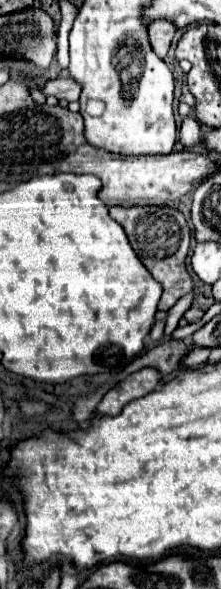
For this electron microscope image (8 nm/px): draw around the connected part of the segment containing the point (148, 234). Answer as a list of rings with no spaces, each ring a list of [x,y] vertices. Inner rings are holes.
[[[111,206],[109,216],[119,222],[139,256],[139,260],[147,266],[147,270],[153,274],[155,280],[163,284],[163,296],[159,302],[159,310],[169,310],[181,296],[193,290],[193,278],[187,272],[187,252],[189,252],[189,240],[191,230],[187,224],[187,218],[181,210],[161,206],[159,210],[153,210],[149,206]]]

